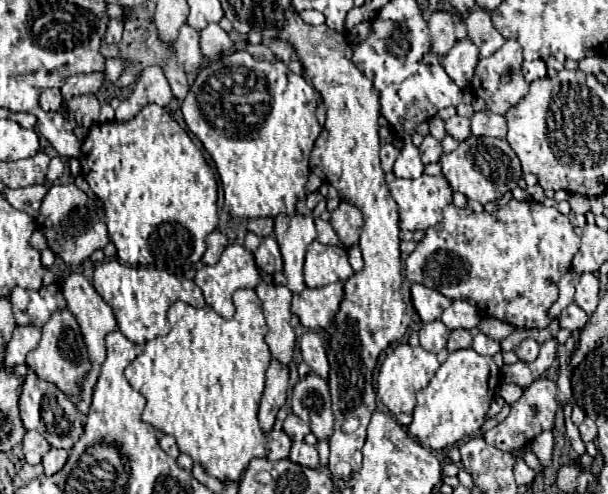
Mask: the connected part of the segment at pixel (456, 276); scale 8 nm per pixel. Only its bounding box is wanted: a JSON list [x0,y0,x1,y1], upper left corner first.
[405,200,581,328]

